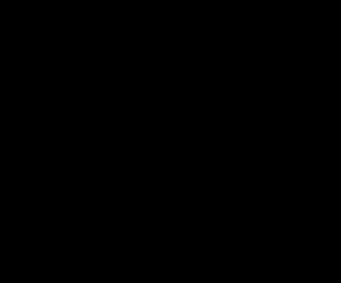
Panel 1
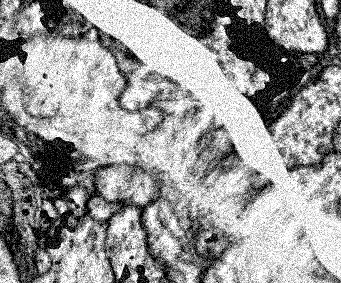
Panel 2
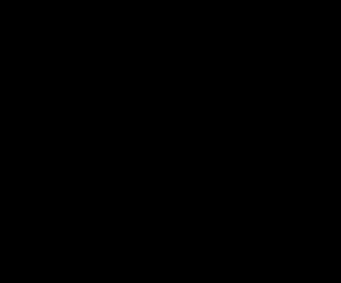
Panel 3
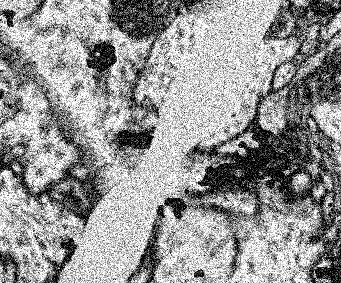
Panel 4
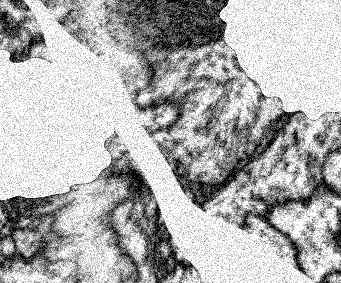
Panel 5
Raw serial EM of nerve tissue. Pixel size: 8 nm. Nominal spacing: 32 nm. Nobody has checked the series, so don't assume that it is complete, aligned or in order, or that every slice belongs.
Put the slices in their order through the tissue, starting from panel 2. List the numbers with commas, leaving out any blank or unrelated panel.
2, 5, 4

